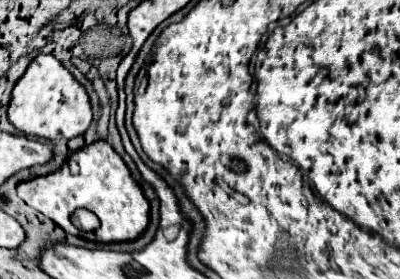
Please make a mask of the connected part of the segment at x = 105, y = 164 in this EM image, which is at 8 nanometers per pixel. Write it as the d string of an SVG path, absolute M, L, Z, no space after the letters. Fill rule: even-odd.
M96 141L92 145L86 145L72 153L76 163L80 165L80 173L72 175L68 171L68 163L64 163L58 171L34 177L26 183L18 185L20 199L40 211L44 217L52 219L58 227L62 227L66 233L96 241L96 243L124 243L138 239L150 221L150 201L144 197L142 187L134 181L130 169L122 161L122 157L114 151L114 147L106 141ZM86 207L88 211L96 213L100 219L100 229L96 231L80 231L72 225L70 215L78 209Z

